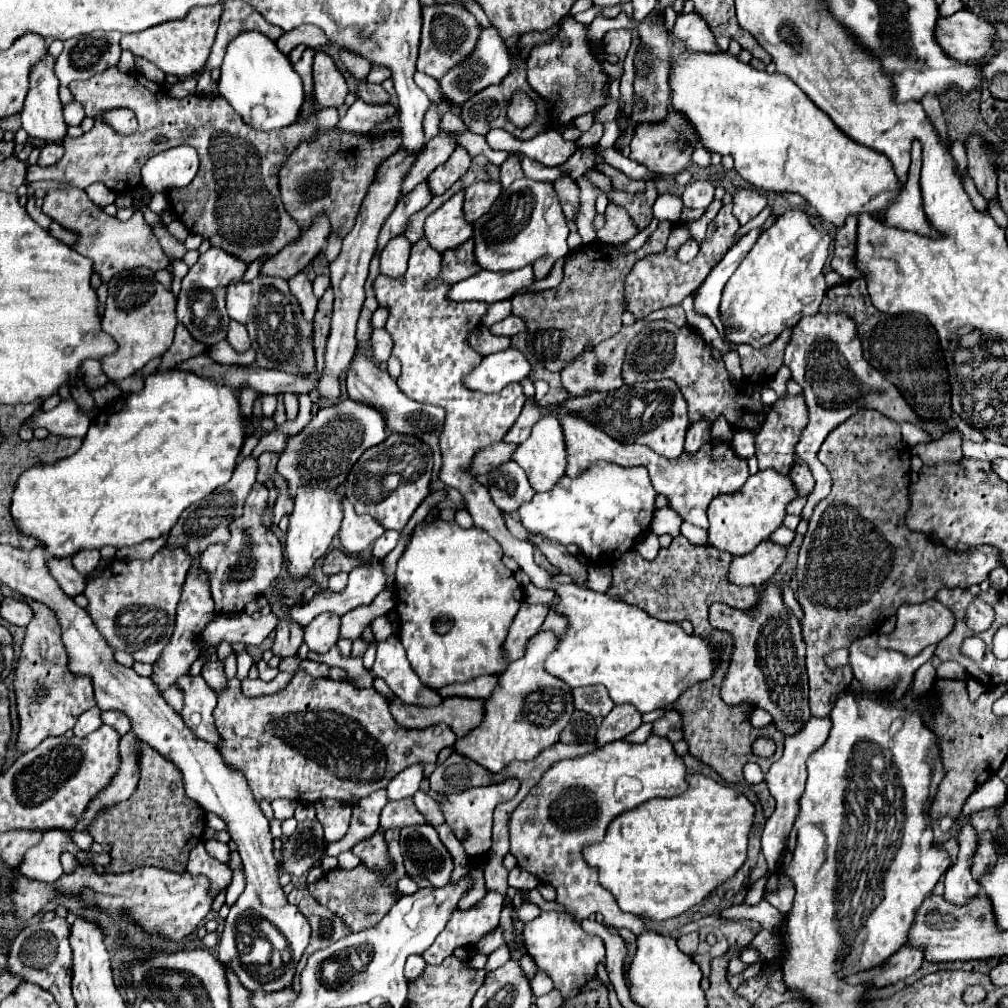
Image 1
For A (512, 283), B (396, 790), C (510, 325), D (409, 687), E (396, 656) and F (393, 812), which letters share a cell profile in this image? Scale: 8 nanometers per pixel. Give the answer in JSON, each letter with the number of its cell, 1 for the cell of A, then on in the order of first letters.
{"A":1,"B":2,"C":3,"D":4,"E":4,"F":5}

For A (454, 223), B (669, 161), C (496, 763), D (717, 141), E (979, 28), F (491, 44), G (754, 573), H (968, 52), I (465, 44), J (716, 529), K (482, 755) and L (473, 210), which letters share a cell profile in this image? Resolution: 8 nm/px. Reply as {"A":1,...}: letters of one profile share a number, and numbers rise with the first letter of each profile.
{"A":1,"B":2,"C":3,"D":4,"E":5,"F":6,"G":7,"H":5,"I":8,"J":9,"K":3,"L":10}

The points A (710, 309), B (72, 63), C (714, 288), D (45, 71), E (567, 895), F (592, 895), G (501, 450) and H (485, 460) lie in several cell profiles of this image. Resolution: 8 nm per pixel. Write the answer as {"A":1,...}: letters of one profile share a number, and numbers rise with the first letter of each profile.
{"A":1,"B":2,"C":1,"D":3,"E":4,"F":4,"G":5,"H":5}

